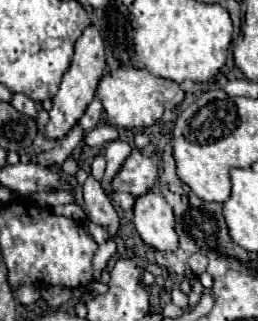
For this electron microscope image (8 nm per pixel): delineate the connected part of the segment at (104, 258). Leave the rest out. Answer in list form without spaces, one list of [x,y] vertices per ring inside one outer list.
[[[109,239],[106,243],[99,245],[93,257],[93,279],[91,282],[98,281],[102,270],[106,267],[108,260],[117,251],[116,243]]]

